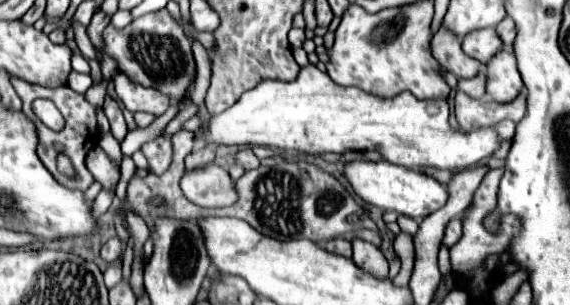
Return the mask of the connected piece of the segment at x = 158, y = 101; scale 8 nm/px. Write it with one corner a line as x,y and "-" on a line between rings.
121,71
115,73
113,81
117,97
129,111
147,111
153,115
163,115
169,109
169,99
165,99
165,95
153,89
145,89
139,83
131,83

